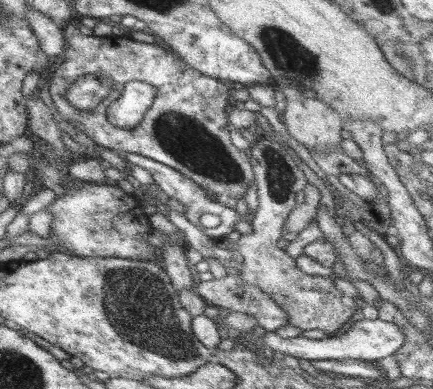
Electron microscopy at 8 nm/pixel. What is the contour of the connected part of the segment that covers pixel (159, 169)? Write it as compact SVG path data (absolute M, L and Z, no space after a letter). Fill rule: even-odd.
M124 153L125 161L128 161L132 166L137 166L138 168L143 168L145 171L148 171L148 174L152 177L154 184L159 187L159 192L163 192L163 195L167 199L173 199L173 201L179 201L181 205L184 205L184 217L195 227L199 227L206 237L209 237L211 241L213 240L222 240L225 239L227 234L234 231L234 226L238 221L242 221L243 217L237 215L235 210L233 210L232 203L218 202L217 199L213 198L208 192L204 189L201 189L196 183L193 183L190 179L183 177L176 169L171 169L166 165L157 163L157 161L150 160L147 157L141 157L140 155L133 155L132 153ZM203 214L215 215L219 218L219 225L213 227L213 229L205 229L201 227L199 223L199 218Z

